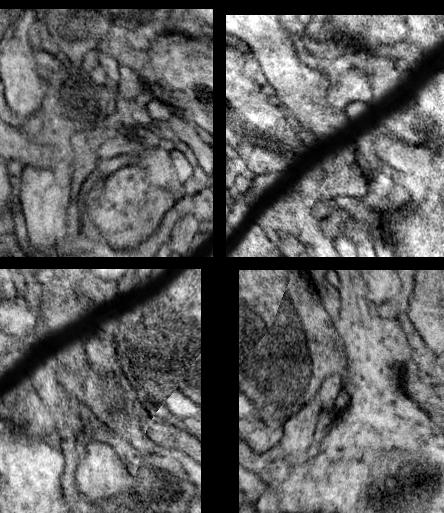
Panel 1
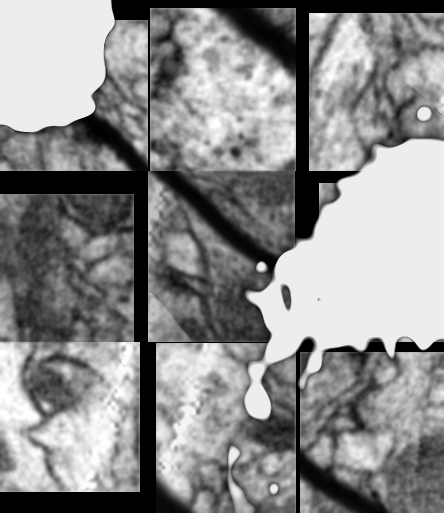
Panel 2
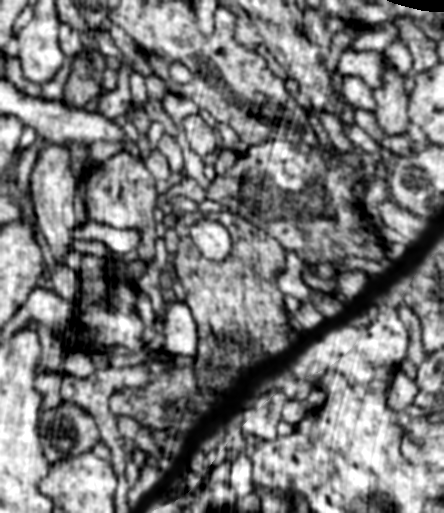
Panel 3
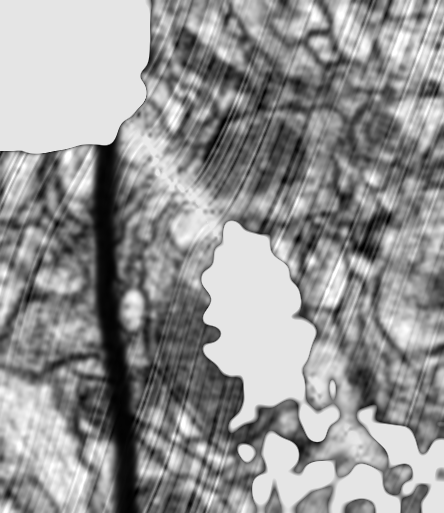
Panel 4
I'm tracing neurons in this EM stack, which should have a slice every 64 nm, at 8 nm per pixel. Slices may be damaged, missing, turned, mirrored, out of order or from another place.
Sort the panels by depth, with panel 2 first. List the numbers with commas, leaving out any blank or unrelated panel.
2, 3, 1, 4

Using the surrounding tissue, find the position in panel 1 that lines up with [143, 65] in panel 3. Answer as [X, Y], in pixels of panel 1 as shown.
[143, 94]

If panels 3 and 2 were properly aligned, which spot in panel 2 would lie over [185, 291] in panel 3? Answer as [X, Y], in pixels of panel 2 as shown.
[188, 217]

